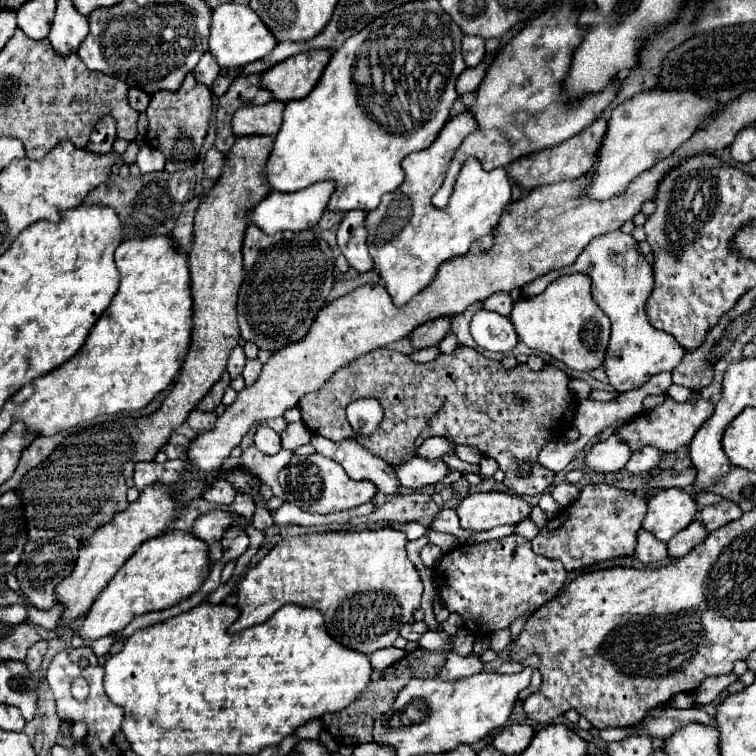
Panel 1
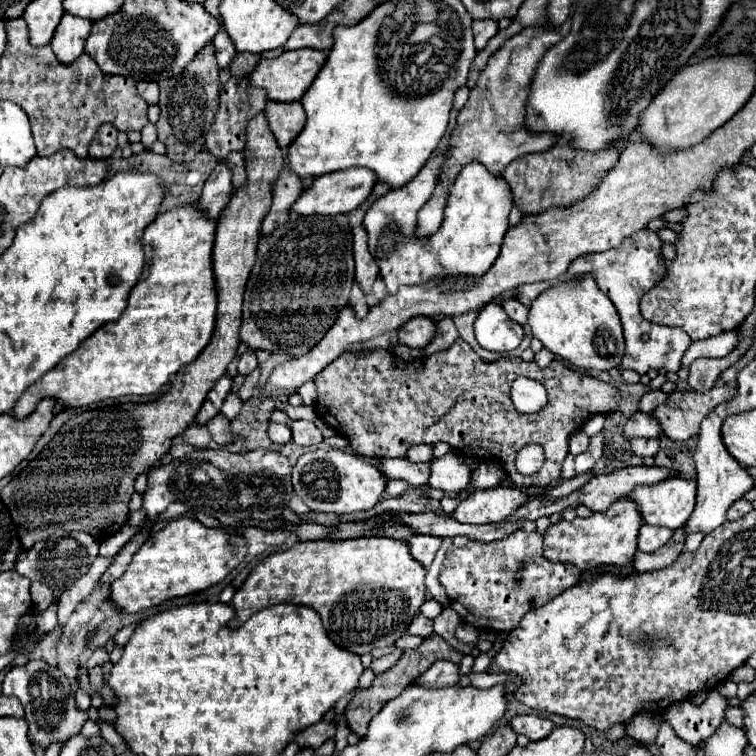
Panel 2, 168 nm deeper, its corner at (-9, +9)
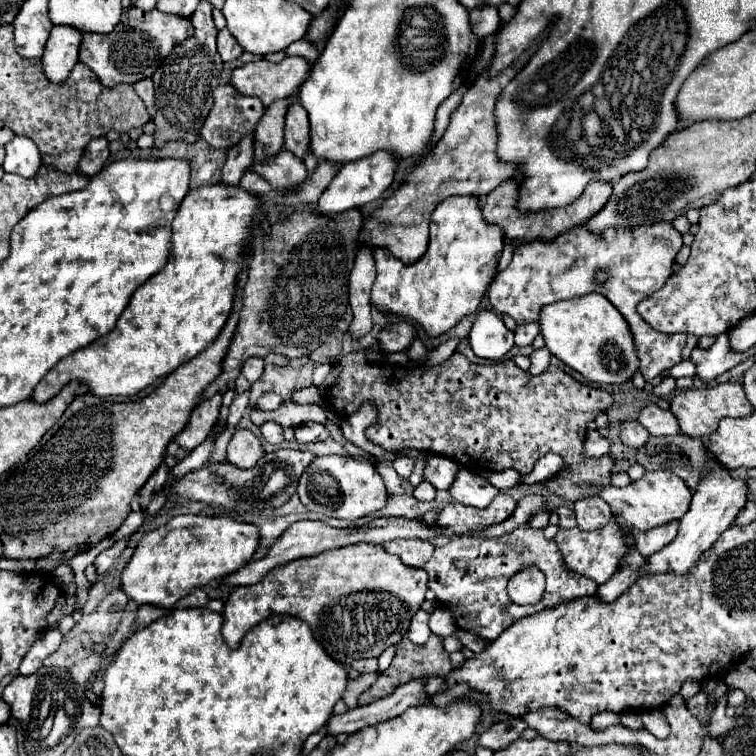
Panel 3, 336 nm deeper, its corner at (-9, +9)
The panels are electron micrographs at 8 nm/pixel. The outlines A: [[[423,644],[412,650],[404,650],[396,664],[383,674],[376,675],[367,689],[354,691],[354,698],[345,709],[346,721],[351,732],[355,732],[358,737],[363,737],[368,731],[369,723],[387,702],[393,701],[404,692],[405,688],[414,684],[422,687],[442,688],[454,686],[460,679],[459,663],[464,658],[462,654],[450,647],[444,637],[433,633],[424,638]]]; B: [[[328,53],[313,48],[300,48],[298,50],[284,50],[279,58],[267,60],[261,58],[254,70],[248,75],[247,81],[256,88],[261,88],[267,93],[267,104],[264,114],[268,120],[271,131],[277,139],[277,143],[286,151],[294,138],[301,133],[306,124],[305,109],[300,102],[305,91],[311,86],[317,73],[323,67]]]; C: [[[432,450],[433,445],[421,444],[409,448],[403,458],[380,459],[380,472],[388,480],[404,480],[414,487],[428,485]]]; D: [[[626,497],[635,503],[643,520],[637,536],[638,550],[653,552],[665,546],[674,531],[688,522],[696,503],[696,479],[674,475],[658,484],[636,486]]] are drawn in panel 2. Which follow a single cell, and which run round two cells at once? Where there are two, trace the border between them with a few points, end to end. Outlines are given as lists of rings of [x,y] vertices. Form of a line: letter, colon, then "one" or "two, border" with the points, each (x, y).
A: two, border (457, 665), (445, 659), (437, 660), (413, 683)
B: two, border (268, 101), (284, 101), (299, 101)
C: two, border (404, 456), (413, 462), (429, 461)
D: two, border (643, 523), (664, 526), (673, 531)

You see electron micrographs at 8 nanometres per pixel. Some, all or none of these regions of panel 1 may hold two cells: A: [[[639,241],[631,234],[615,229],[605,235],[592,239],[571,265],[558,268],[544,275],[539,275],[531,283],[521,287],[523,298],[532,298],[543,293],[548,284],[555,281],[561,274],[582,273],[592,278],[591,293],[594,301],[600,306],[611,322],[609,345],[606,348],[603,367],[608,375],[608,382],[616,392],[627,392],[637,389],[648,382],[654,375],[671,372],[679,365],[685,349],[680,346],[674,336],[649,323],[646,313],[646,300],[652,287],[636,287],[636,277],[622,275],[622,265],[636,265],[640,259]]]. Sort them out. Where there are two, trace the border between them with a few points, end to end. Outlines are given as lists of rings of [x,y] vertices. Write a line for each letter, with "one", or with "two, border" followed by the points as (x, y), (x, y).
A: one

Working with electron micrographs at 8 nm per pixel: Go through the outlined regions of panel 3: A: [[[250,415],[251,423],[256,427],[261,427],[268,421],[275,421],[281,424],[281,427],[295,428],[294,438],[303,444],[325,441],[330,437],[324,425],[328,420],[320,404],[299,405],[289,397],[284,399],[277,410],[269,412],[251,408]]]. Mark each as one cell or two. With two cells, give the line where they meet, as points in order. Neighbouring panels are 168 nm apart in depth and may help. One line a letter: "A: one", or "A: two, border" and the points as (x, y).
A: two, border (323, 424), (307, 421), (295, 428)

